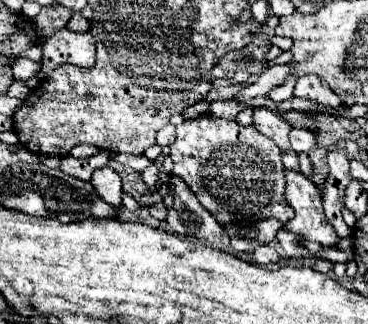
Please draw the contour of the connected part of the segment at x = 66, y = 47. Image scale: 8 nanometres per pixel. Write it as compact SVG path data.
M67 28L55 32L41 46L43 60L41 72L49 74L61 64L75 64L81 68L91 68L95 64L95 40L87 34L75 34Z

